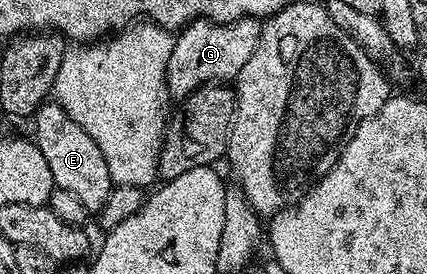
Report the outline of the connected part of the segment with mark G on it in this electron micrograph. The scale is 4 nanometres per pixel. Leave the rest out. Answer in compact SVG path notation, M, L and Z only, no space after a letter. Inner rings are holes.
M240 18L230 23L216 23L211 19L196 19L181 29L167 61L167 93L183 100L203 85L233 81L250 60L260 39L263 25L259 19Z

